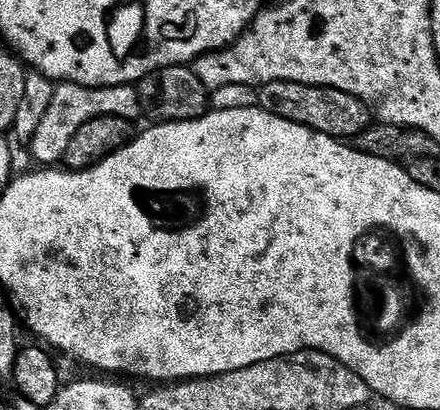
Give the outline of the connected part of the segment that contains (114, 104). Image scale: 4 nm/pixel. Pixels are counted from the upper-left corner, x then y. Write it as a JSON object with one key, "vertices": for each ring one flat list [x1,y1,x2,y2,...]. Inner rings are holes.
{"vertices":[[55,84,52,104,44,115,36,135,28,143,30,153,42,167,54,167,65,158,68,143,76,136,76,131,88,123,88,119,96,119,104,115,116,115,120,119,137,122,138,116,143,116,142,100,137,88,133,85,117,85,116,87,80,87,79,85]]}

